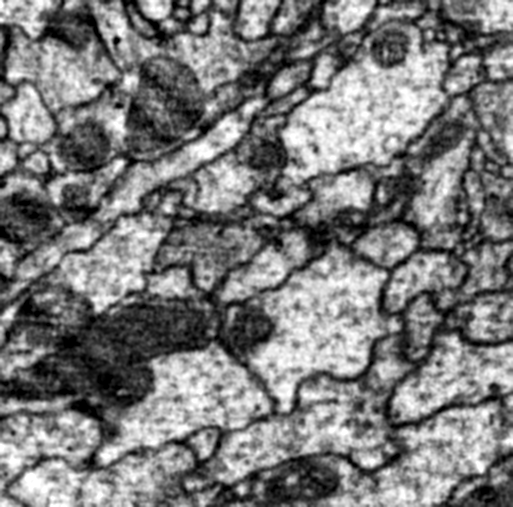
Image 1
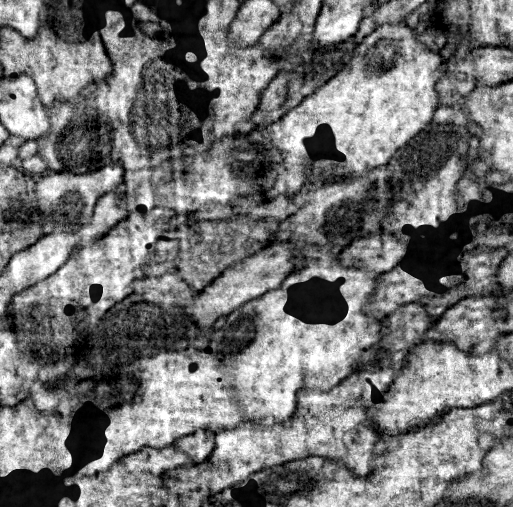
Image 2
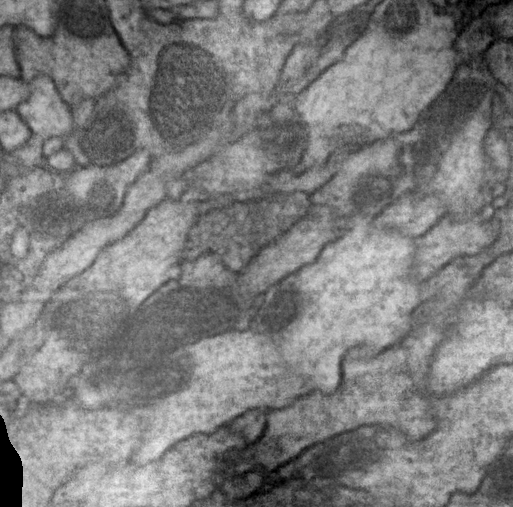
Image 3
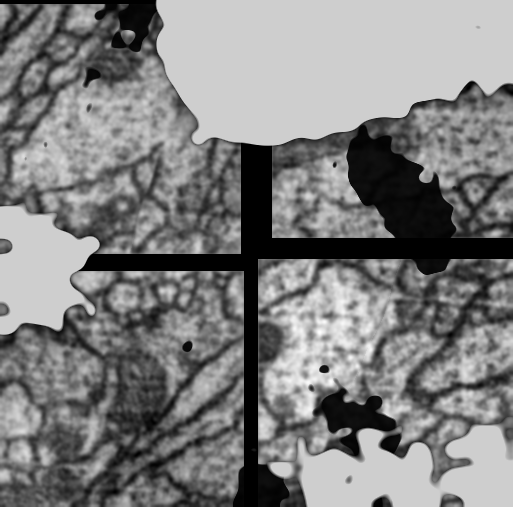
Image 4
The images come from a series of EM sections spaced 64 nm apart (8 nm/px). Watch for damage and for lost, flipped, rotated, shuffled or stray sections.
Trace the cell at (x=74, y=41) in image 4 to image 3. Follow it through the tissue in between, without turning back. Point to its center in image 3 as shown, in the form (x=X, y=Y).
(x=187, y=78)

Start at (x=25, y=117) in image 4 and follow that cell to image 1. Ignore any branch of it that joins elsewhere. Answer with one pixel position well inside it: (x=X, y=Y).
(x=285, y=105)

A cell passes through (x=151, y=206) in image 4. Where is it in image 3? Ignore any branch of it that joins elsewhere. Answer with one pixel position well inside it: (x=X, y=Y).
(x=413, y=216)

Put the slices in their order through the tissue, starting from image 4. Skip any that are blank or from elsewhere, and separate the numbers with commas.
4, 1, 3, 2

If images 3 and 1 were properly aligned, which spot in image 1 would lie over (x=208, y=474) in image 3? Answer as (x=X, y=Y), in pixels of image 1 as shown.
(x=154, y=489)

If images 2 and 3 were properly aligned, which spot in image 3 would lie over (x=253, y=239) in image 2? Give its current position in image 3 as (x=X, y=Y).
(x=284, y=216)

